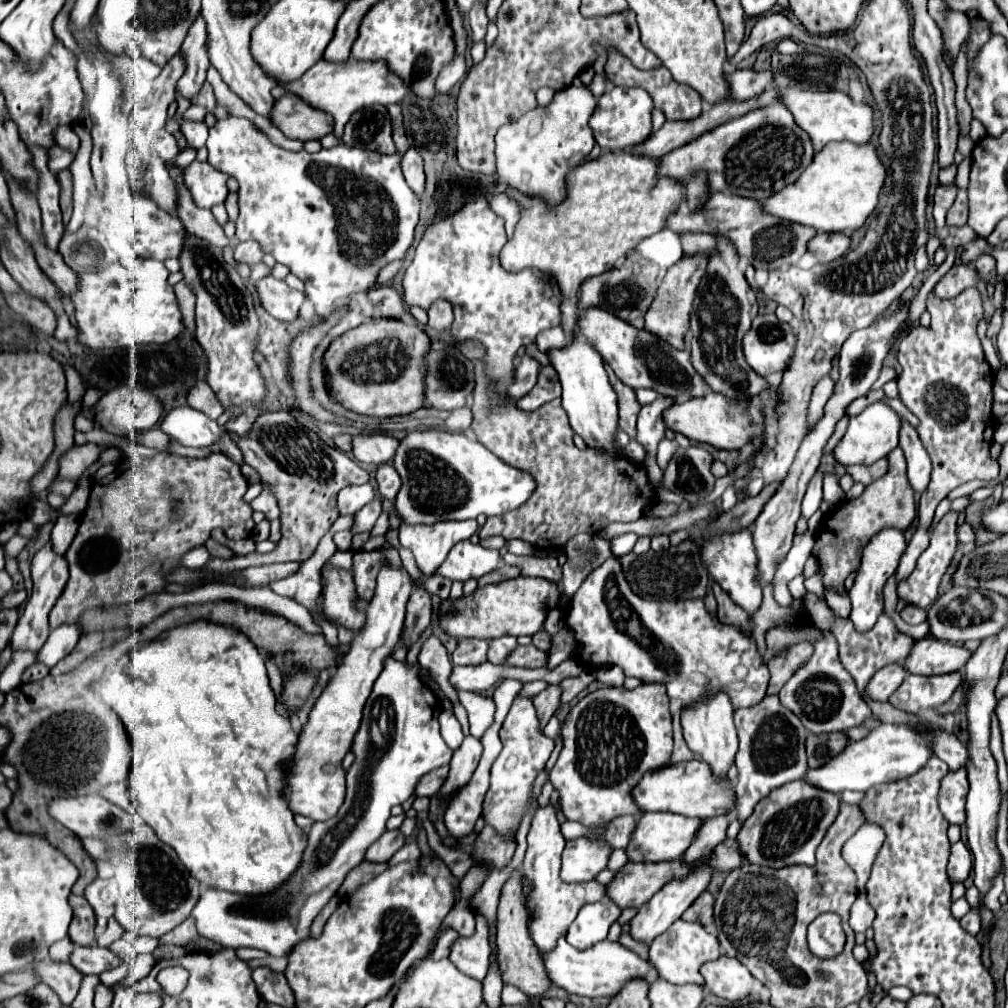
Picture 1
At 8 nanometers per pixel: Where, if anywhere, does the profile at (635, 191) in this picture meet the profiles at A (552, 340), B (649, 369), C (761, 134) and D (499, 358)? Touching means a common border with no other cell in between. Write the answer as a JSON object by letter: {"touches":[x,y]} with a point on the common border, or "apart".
{"A":{"touches":[564,332]},"B":{"touches":[577,319]},"C":{"touches":[667,177]},"D":{"touches":[508,270]}}

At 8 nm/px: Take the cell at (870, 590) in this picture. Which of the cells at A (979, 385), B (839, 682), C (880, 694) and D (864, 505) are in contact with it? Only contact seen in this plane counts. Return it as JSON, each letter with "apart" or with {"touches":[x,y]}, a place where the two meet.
{"A":{"touches":[900,558]},"B":"apart","C":"apart","D":{"touches":[873,536]}}

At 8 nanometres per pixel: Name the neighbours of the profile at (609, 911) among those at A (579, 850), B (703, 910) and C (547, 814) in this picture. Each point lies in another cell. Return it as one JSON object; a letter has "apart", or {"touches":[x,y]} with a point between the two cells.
{"A":"apart","B":"apart","C":{"touches":[579,910]}}

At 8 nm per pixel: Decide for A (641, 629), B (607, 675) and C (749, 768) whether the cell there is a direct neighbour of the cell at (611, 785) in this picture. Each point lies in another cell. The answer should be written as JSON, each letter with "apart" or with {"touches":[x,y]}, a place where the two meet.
{"A":{"touches":[661,684]},"B":{"touches":[613,685]},"C":"apart"}

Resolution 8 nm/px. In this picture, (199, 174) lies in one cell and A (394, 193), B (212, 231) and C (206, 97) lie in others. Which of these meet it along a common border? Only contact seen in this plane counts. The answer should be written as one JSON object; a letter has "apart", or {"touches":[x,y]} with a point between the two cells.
{"A":{"touches":[217,168]},"B":{"touches":[191,193]},"C":"apart"}

